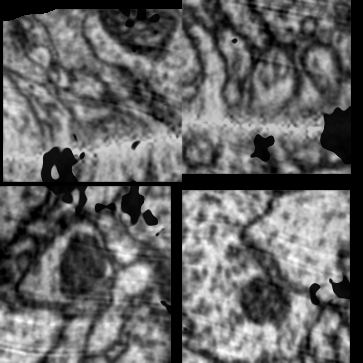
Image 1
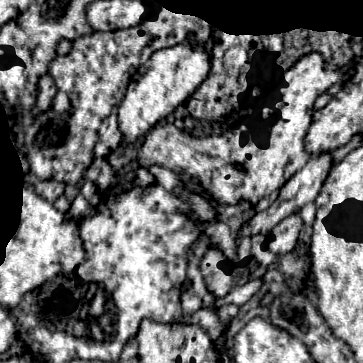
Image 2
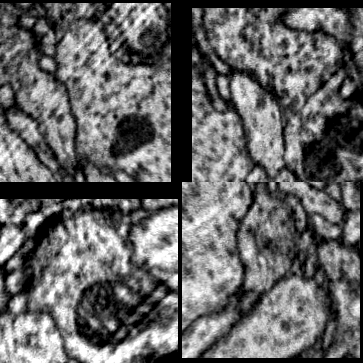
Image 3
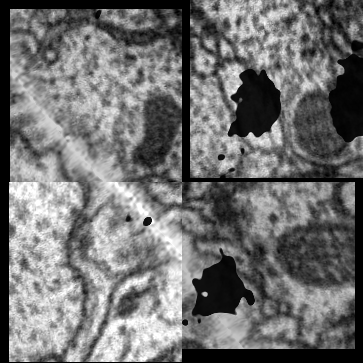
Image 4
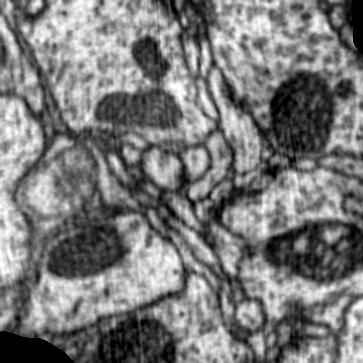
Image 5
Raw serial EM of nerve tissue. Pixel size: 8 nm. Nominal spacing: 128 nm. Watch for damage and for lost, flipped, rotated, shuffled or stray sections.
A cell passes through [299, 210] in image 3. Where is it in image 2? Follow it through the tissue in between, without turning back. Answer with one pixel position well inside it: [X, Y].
[283, 238]

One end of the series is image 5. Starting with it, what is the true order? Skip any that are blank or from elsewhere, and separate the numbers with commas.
5, 4, 3, 2, 1

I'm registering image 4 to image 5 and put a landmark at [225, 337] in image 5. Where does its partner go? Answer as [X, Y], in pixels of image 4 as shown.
[270, 344]

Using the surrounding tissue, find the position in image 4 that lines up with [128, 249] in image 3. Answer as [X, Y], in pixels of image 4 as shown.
[313, 202]

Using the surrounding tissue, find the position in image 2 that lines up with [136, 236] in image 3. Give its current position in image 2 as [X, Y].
[55, 235]

